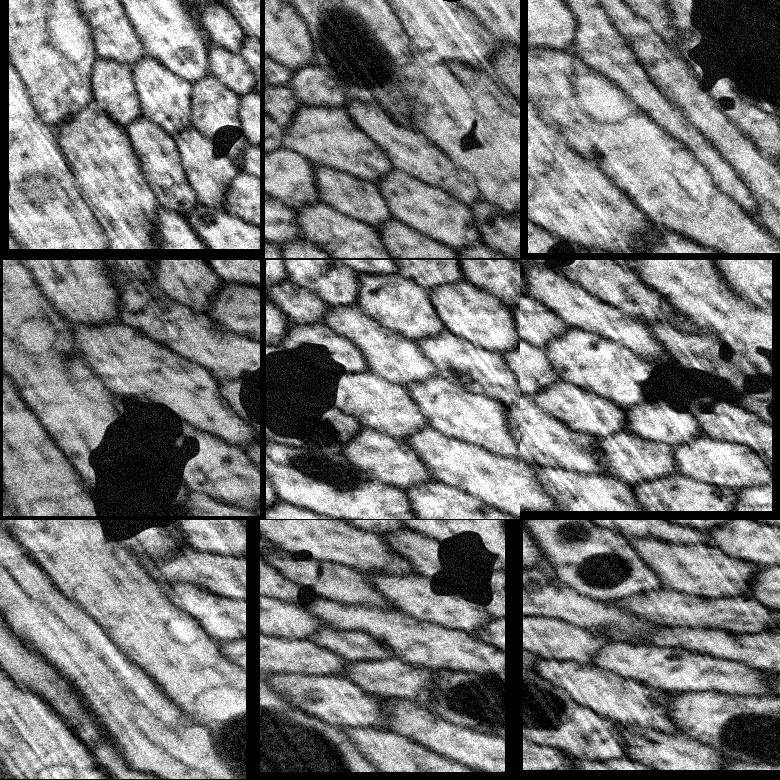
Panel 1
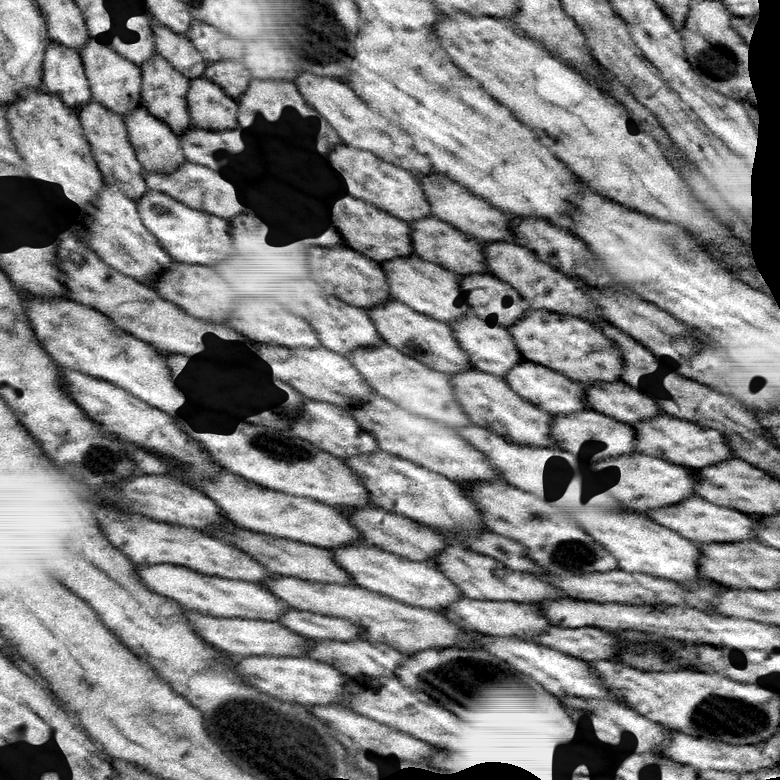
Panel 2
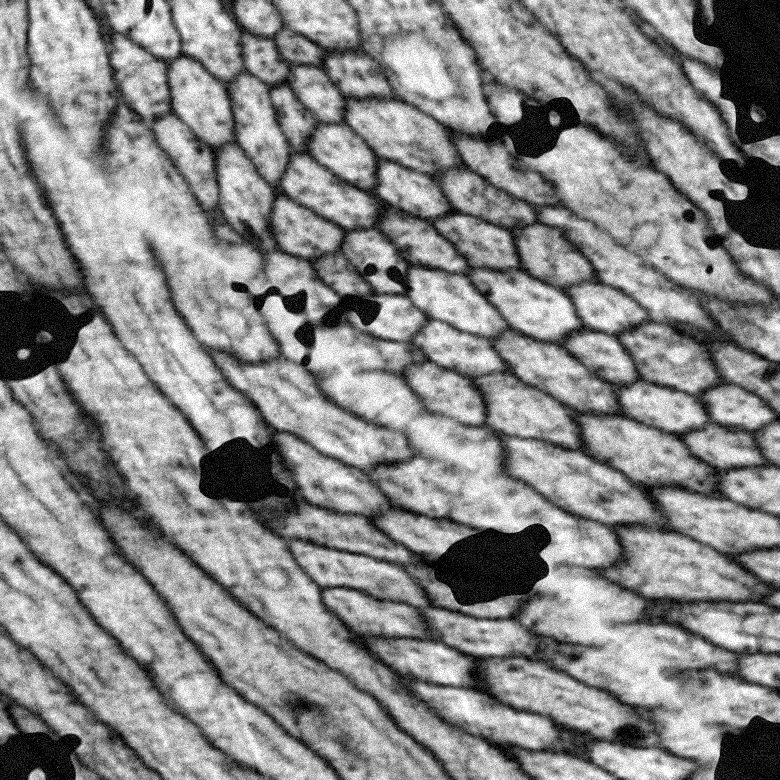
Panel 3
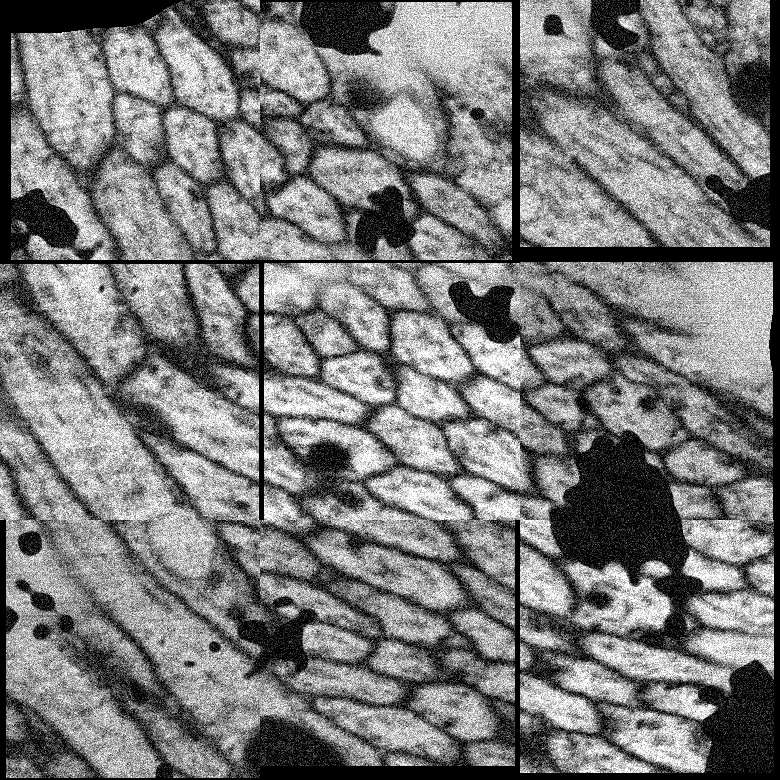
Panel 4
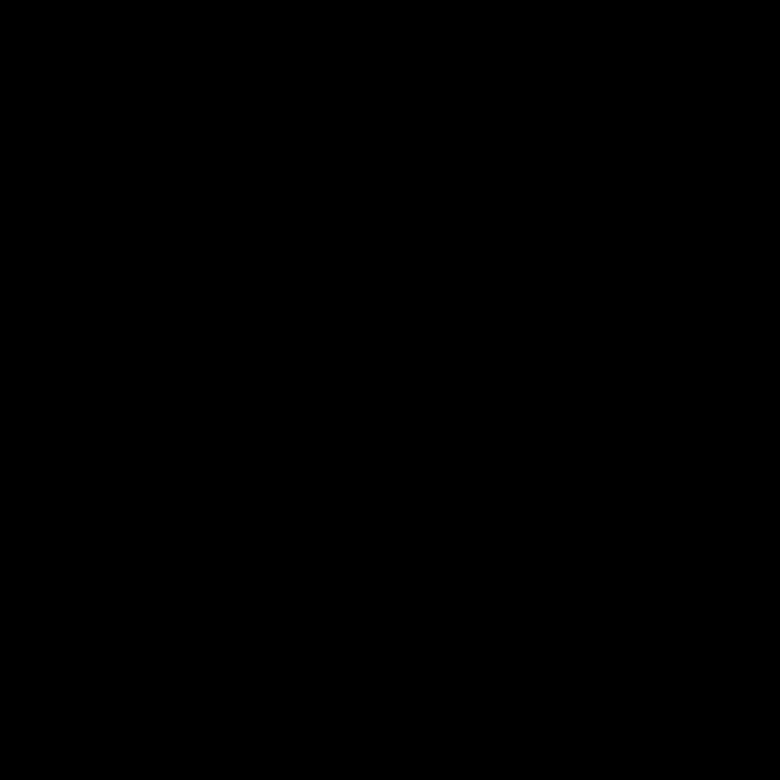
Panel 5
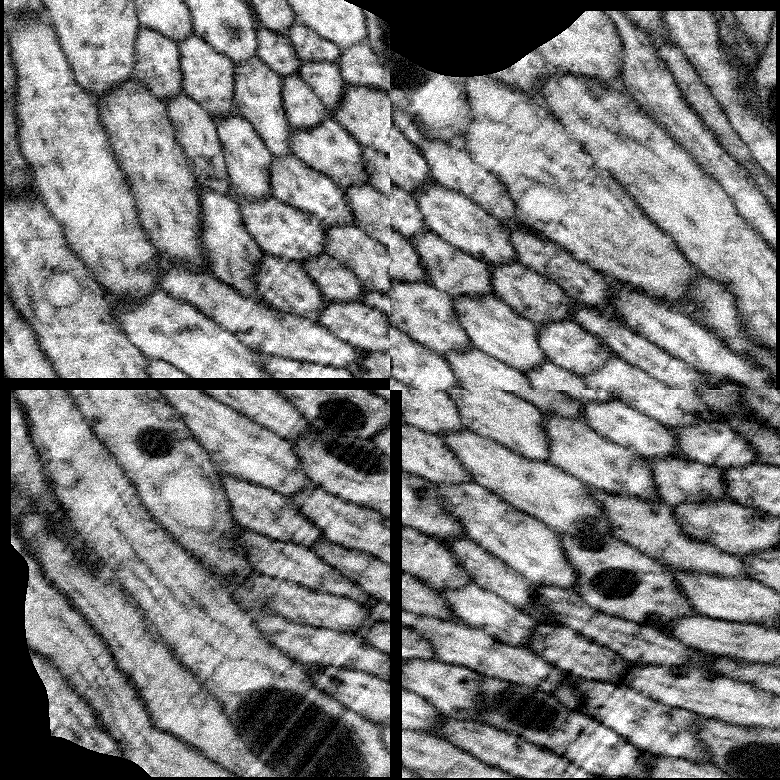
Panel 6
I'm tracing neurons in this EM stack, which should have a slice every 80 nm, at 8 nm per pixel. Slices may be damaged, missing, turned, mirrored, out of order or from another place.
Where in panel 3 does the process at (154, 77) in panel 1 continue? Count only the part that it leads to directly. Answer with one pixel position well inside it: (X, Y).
(204, 104)

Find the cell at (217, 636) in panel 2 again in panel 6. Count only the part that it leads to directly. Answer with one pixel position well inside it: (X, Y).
(330, 649)

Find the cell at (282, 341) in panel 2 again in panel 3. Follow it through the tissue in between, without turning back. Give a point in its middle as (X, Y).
(393, 318)

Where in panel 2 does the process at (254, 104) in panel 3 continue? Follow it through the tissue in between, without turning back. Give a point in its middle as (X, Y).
(165, 94)

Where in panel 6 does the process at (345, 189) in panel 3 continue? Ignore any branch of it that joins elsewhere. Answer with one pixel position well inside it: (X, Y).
(295, 185)

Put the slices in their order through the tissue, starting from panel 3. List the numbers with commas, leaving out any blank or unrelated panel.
3, 4, 6, 1, 2

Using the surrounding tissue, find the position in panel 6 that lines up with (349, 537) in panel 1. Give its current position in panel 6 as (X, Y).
(382, 526)

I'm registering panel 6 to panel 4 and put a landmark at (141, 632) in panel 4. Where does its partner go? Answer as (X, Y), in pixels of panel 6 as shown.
(146, 586)

